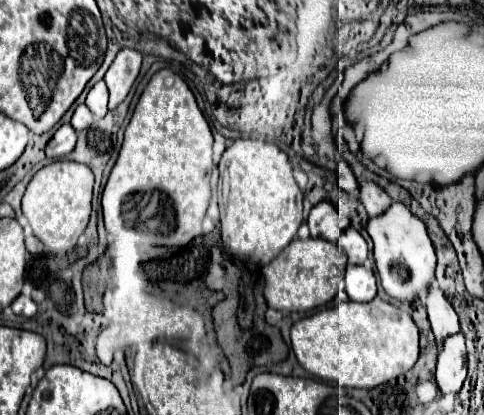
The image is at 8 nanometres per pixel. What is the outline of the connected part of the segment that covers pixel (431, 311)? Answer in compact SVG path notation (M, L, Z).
M438 287L428 289L426 309L428 309L428 319L432 325L432 331L438 341L444 339L444 335L452 335L452 331L460 331L458 315Z

